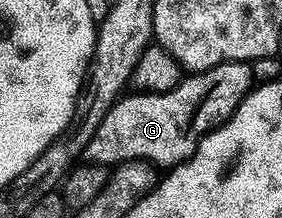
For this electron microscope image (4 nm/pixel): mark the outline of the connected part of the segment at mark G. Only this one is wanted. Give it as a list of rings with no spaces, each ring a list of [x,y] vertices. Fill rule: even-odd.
[[[224,62],[210,70],[190,73],[165,94],[148,92],[126,93],[113,103],[112,108],[103,116],[103,124],[95,128],[95,136],[85,146],[84,157],[97,165],[112,168],[123,162],[151,162],[154,167],[172,168],[186,162],[197,151],[201,137],[229,119],[239,108],[246,94],[253,89],[253,68],[247,62]]]

